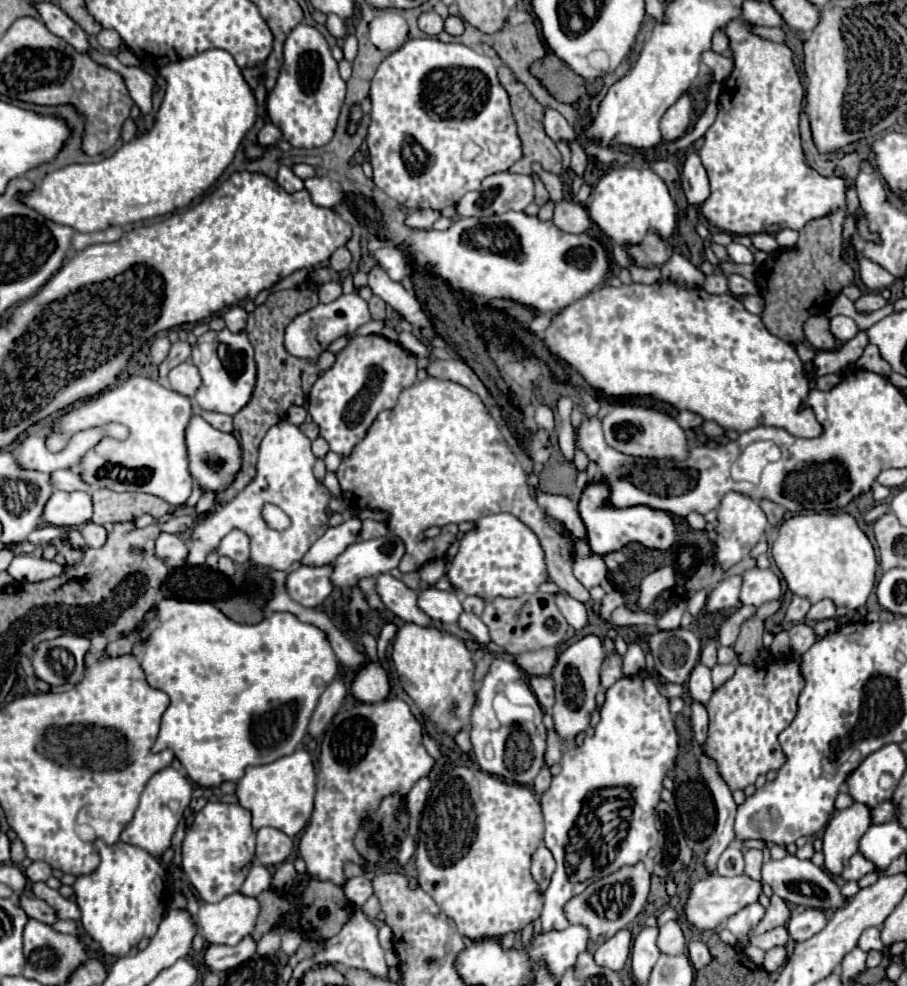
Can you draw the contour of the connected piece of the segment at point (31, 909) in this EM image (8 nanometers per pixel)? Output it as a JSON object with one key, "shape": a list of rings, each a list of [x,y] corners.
{"shape":[[[18,895],[18,907],[30,917],[36,919],[40,923],[52,925],[58,917],[54,913],[54,909],[50,905],[46,905],[42,899],[34,899],[34,897],[26,897],[26,895]]]}

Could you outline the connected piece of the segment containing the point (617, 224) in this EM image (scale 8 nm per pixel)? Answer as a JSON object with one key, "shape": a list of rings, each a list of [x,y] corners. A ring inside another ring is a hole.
{"shape":[[[612,169],[592,189],[592,203],[588,211],[594,223],[598,223],[598,227],[618,245],[640,243],[650,229],[668,239],[676,227],[676,205],[666,183],[652,169]]]}

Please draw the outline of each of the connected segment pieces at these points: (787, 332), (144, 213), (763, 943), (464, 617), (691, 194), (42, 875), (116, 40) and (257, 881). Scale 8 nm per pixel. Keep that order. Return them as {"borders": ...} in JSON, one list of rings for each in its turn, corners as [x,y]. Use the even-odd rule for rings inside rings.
{"borders":[[[[836,209],[826,217],[818,217],[800,231],[800,239],[790,249],[788,257],[778,267],[774,277],[758,277],[760,293],[766,299],[766,309],[762,311],[762,321],[770,333],[788,343],[806,343],[802,325],[810,315],[824,313],[832,305],[834,297],[842,287],[854,283],[854,271],[842,261],[842,221],[844,211]]],[[[224,49],[168,63],[160,75],[166,79],[166,93],[152,129],[98,163],[68,165],[46,175],[24,203],[50,221],[90,233],[172,213],[206,193],[232,163],[244,135],[258,119],[254,91]]],[[[778,927],[778,929],[770,929],[762,935],[748,935],[748,943],[746,945],[754,945],[754,947],[760,947],[764,951],[776,947],[776,945],[786,945],[788,941],[788,931],[786,927]]],[[[462,613],[458,625],[460,625],[462,629],[466,629],[468,633],[472,633],[472,635],[478,639],[478,643],[482,643],[482,645],[486,645],[488,641],[492,641],[490,635],[488,635],[486,625],[484,625],[482,619],[480,619],[478,615],[474,615],[474,613]]],[[[688,151],[684,165],[682,165],[682,189],[686,193],[686,199],[690,205],[702,205],[708,195],[710,195],[710,187],[708,187],[708,175],[706,169],[702,167],[700,155],[696,151]]],[[[34,861],[26,871],[24,875],[32,881],[32,883],[38,883],[38,881],[46,881],[50,875],[52,875],[52,869],[48,863],[44,861]]],[[[102,29],[102,31],[98,33],[98,43],[100,43],[104,49],[116,51],[116,49],[120,47],[122,39],[120,39],[120,35],[118,35],[114,29]]],[[[254,863],[240,891],[248,897],[258,897],[258,893],[262,893],[271,886],[271,881],[272,875],[269,870],[260,863]]]]}

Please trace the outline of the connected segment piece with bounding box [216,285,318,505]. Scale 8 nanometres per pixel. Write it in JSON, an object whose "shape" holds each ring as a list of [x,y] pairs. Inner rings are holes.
{"shape":[[[300,285],[296,289],[272,293],[248,317],[246,333],[250,337],[250,343],[254,345],[254,359],[258,365],[258,381],[254,387],[254,397],[248,401],[248,405],[244,409],[240,409],[234,415],[234,431],[240,437],[240,445],[242,445],[242,469],[238,471],[234,485],[230,485],[230,489],[226,489],[226,493],[216,495],[216,505],[228,503],[256,475],[256,459],[258,459],[260,441],[266,435],[266,431],[276,423],[272,415],[282,419],[282,415],[286,415],[290,405],[294,405],[294,403],[304,405],[304,393],[300,387],[300,361],[296,357],[290,357],[290,353],[286,353],[284,329],[294,317],[298,317],[298,313],[304,313],[306,309],[314,309],[314,305],[318,305],[318,293],[314,289],[310,289],[308,285]]]}

